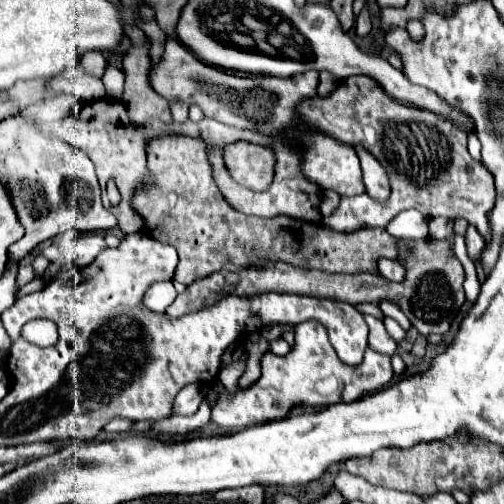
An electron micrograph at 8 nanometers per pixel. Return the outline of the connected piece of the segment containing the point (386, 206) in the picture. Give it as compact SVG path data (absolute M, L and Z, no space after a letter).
M350 76L326 98L304 100L298 108L304 124L334 136L340 142L362 144L390 174L390 198L378 202L368 194L354 198L342 198L340 210L324 218L328 228L338 232L350 232L354 226L378 226L386 224L402 210L416 208L428 218L464 218L472 224L486 242L492 238L490 212L496 204L494 176L482 164L472 160L466 148L466 132L458 130L452 122L442 120L428 110L402 106L386 96L382 88L368 76Z

